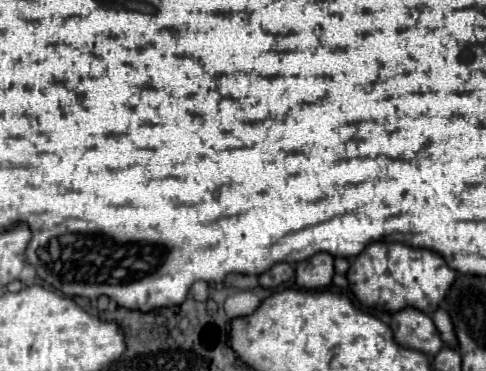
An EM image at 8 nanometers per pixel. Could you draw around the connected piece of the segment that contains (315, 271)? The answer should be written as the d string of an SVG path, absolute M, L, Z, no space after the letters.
M324 252L296 264L296 284L300 288L308 290L324 288L332 282L332 274L334 274L334 258Z

